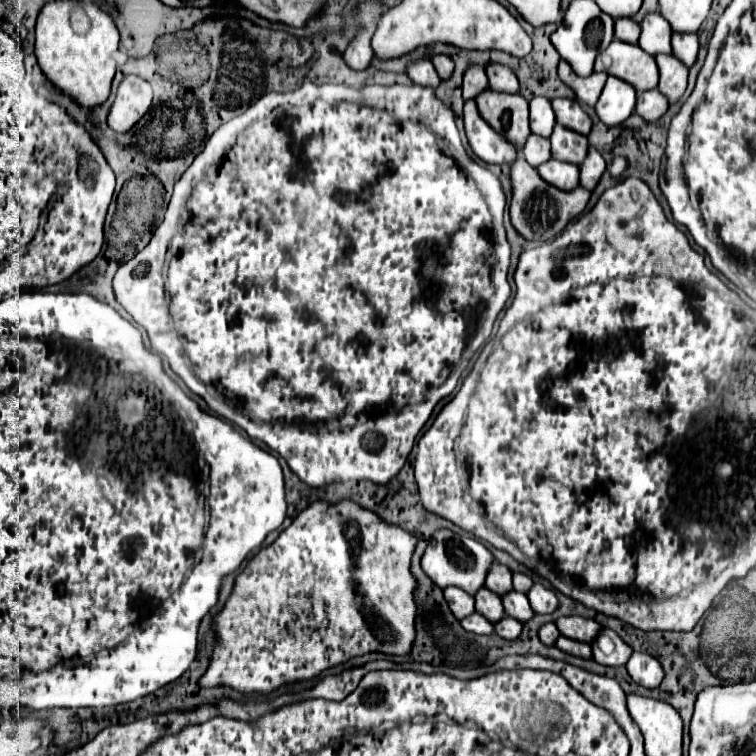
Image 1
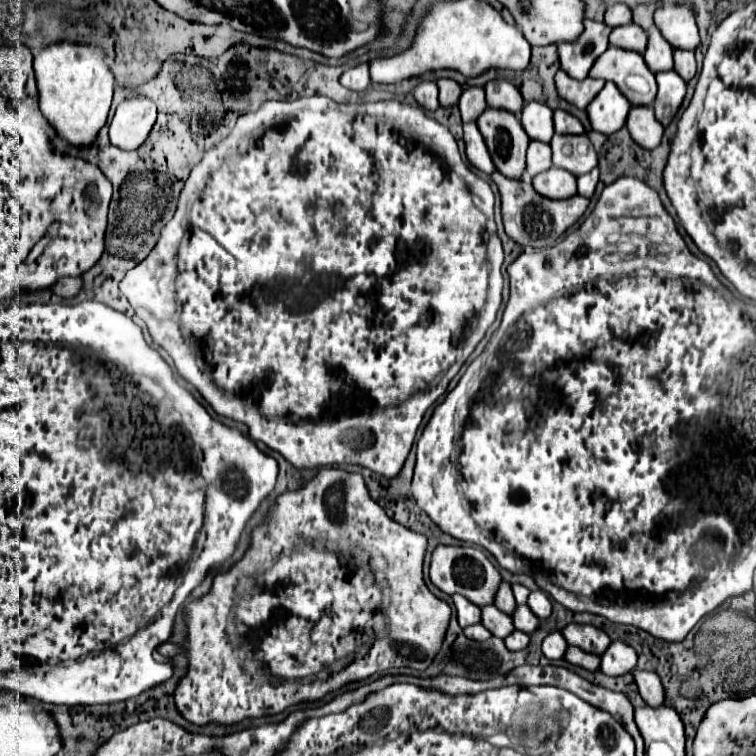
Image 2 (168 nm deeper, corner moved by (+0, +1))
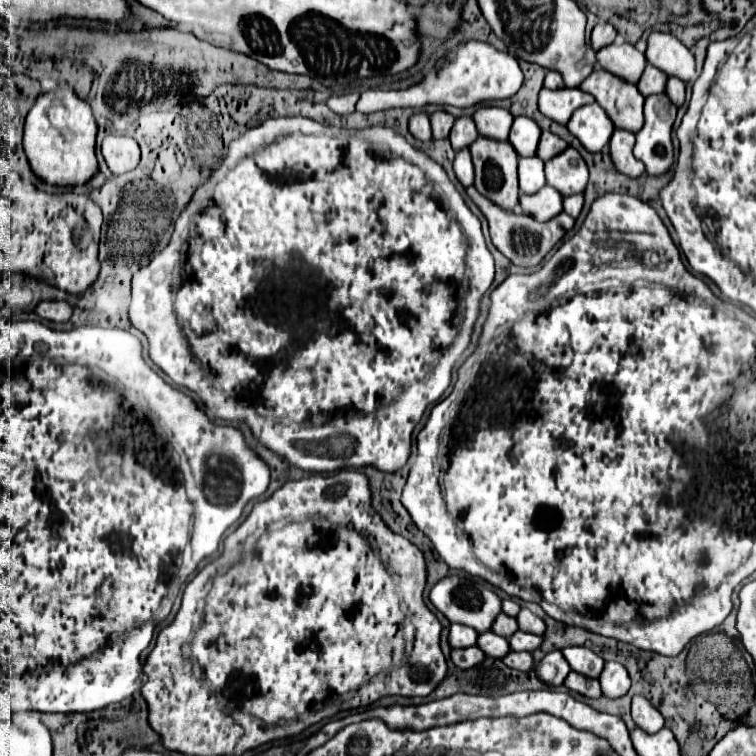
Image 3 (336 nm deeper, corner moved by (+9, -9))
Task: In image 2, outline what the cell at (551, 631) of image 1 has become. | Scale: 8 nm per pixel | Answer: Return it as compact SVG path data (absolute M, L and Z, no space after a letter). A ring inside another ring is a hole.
M552 631L552 633L548 633L546 635L546 639L542 641L542 651L544 651L544 655L548 657L548 659L562 659L562 655L564 655L564 651L566 651L566 639L562 637L562 633L560 631Z

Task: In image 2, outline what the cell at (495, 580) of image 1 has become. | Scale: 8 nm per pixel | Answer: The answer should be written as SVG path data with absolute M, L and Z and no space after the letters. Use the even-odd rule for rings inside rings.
M506 581L500 583L498 593L496 593L496 597L494 597L494 605L496 605L500 611L508 613L508 615L514 611L516 601L514 601L514 595L512 595L512 587L510 587L510 583L506 583Z

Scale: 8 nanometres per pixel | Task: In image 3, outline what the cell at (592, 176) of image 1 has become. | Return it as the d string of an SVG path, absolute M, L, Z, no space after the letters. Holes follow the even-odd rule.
M571 195L571 197L565 197L563 199L563 211L567 215L571 215L573 219L579 217L581 207L583 207L583 195Z

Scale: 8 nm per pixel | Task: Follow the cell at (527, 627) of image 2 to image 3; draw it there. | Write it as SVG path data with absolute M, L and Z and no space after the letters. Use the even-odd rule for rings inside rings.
M517 631L511 639L509 639L509 643L511 643L511 649L513 651L535 651L541 643L543 643L543 639L539 637L539 635L533 635L533 633L525 633L525 631Z

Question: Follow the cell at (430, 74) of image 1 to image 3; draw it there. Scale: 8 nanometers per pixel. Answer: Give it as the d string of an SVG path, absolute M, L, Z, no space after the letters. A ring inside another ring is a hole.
M415 113L409 121L409 131L415 139L419 141L429 141L431 139L431 125L429 125L429 117L425 113Z

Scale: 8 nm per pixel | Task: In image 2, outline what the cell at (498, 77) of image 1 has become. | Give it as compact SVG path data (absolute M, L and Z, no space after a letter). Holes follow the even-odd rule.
M488 81L486 83L486 101L488 105L510 109L512 113L520 113L524 99L518 93L518 87L510 81Z

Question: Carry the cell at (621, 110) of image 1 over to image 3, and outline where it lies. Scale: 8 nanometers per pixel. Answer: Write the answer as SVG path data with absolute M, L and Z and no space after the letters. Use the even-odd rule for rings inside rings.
M591 103L573 113L573 117L567 123L567 129L581 141L581 145L587 151L597 153L609 143L615 127L605 115L605 111L601 111L597 103Z

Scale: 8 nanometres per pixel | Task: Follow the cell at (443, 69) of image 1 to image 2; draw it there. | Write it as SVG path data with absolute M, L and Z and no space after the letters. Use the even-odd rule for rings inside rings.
M438 79L438 89L440 89L440 105L448 107L458 103L462 87L454 79Z

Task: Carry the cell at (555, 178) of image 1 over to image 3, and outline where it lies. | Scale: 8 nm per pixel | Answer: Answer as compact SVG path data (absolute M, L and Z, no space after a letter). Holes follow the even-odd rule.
M545 185L543 189L539 189L533 195L519 197L519 205L521 205L523 213L531 215L539 223L545 223L545 221L557 217L563 211L561 201L563 201L563 197L549 185Z

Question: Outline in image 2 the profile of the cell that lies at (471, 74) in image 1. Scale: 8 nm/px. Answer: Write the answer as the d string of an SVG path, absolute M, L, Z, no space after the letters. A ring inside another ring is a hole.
M468 87L462 91L460 101L458 101L462 121L476 121L478 113L486 109L486 97L484 97L484 87Z

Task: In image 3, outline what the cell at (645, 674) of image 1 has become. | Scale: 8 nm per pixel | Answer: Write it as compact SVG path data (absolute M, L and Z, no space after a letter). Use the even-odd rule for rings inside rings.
M641 695L633 697L633 705L631 705L631 715L637 727L641 727L645 733L655 733L661 731L665 721L661 717L661 713Z

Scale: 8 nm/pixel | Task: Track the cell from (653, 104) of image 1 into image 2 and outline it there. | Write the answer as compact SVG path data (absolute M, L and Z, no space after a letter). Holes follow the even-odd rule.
M634 105L628 113L626 127L630 129L634 141L638 141L638 145L642 145L644 149L654 149L660 145L664 127L654 117L652 105Z

